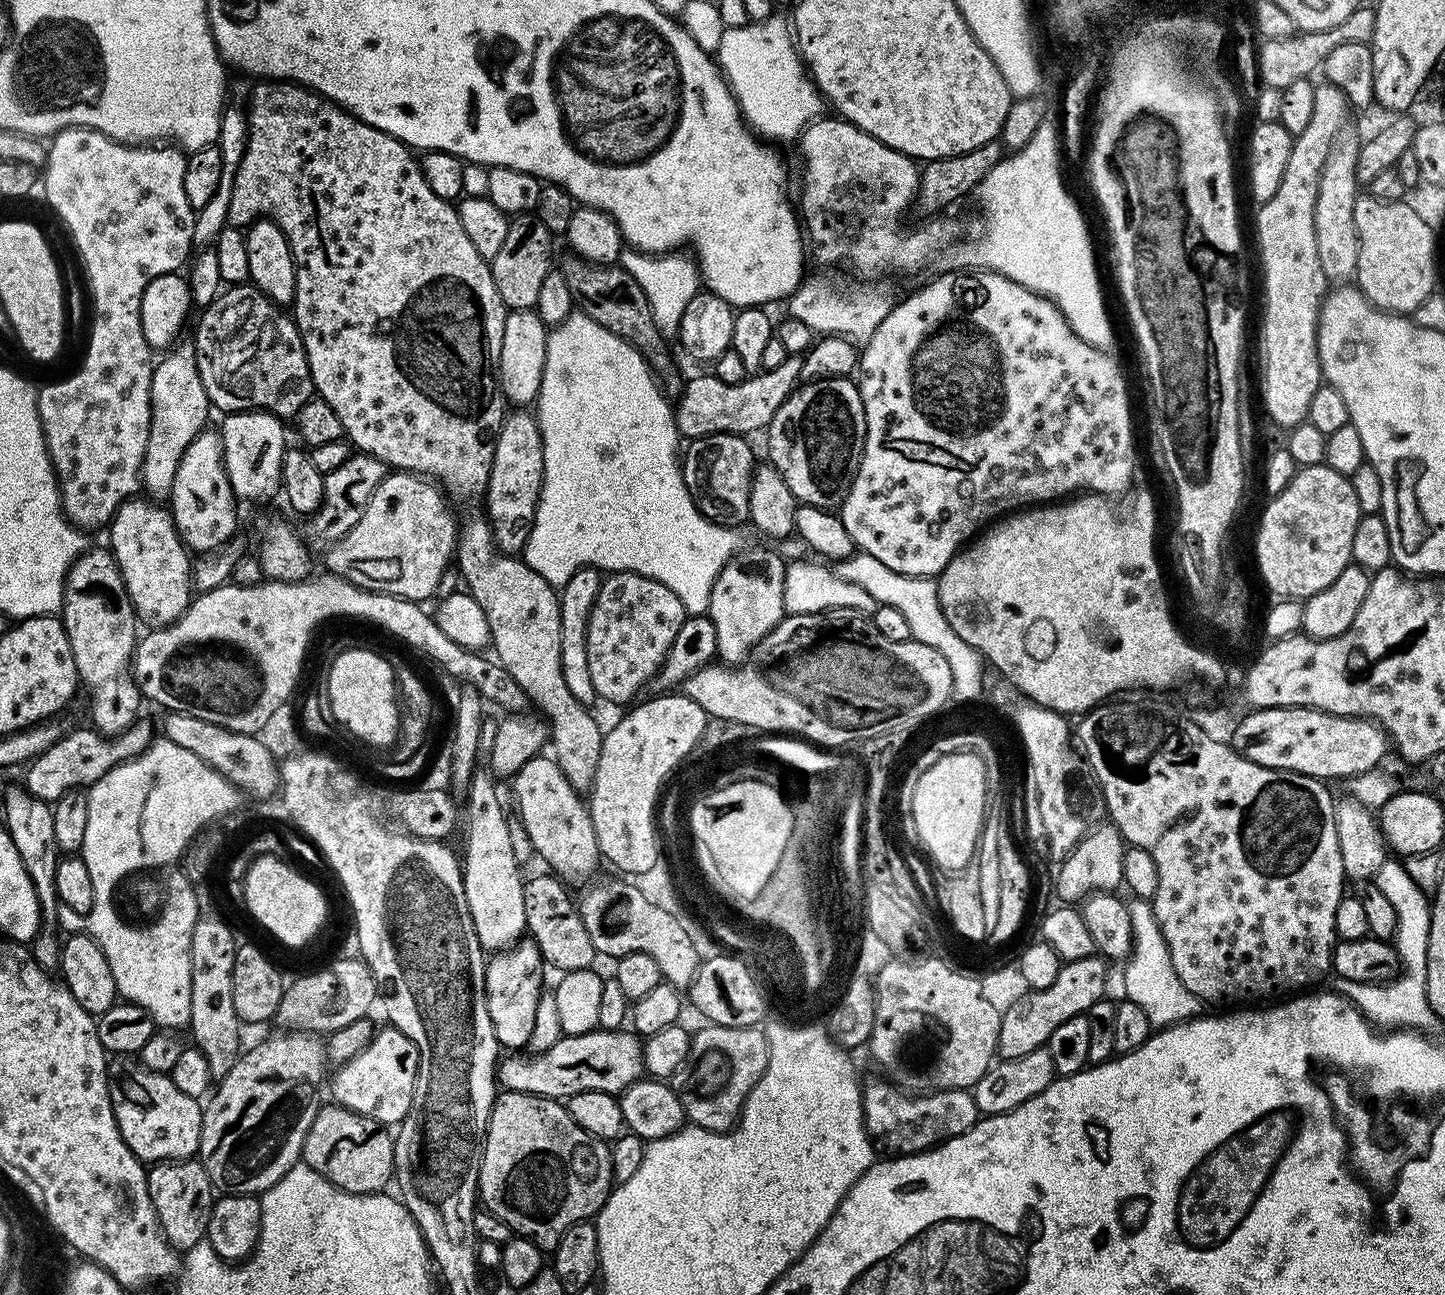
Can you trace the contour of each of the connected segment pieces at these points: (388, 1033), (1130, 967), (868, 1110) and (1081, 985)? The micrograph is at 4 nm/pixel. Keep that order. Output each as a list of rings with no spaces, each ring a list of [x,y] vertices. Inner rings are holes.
[[[391,1026],[384,1028],[373,1035],[358,1055],[335,1069],[331,1099],[340,1107],[372,1117],[380,1124],[396,1126],[404,1120],[413,1101],[418,1052],[408,1035]]]
[[[1139,898],[1131,899],[1128,913],[1132,930],[1132,951],[1125,963],[1127,966],[1122,980],[1125,999],[1137,1003],[1145,1011],[1154,1028],[1168,1027],[1199,1017],[1202,1002],[1186,990],[1186,986],[1182,985],[1182,980],[1175,973],[1169,947],[1162,938],[1161,928],[1154,918],[1151,903]]]
[[[887,1079],[872,1080],[862,1088],[864,1101],[864,1128],[875,1151],[889,1157],[913,1156],[915,1152],[927,1152],[937,1144],[958,1138],[974,1127],[982,1114],[971,1091],[955,1088],[927,1094],[909,1094]]]
[[[1099,955],[1082,958],[1078,962],[1064,964],[1058,978],[1054,978],[1054,986],[1022,994],[1022,998],[1018,998],[1018,1002],[1014,1002],[1014,1006],[1010,1006],[1010,1010],[1006,1010],[1000,1017],[996,1047],[999,1059],[1022,1058],[1022,1054],[1030,1054],[1030,1050],[1045,1047],[1050,1034],[1054,1034],[1054,1030],[1058,1030],[1062,1022],[1085,1015],[1090,1006],[1094,1006],[1094,1002],[1105,999],[1104,987],[1108,984],[1107,966],[1109,967]]]

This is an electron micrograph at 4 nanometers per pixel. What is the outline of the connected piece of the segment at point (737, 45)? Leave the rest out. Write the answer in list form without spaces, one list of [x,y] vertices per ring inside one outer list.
[[[773,14],[768,20],[757,24],[750,22],[741,28],[725,28],[715,55],[718,57],[720,71],[724,73],[724,79],[728,81],[728,89],[736,97],[744,123],[761,137],[772,142],[795,141],[812,121],[821,119],[823,112],[820,111],[825,111],[826,101],[800,58],[800,49],[796,46],[793,29],[785,17],[783,20],[780,14]]]

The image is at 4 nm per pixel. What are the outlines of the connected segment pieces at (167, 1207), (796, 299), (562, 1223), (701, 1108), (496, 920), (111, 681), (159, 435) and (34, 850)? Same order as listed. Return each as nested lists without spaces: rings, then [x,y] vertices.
[[[199,1159],[166,1160],[147,1169],[148,1193],[154,1214],[160,1223],[160,1233],[171,1248],[183,1254],[208,1235],[210,1214],[214,1203],[214,1187]]]
[[[830,276],[806,278],[787,299],[787,315],[794,320],[806,323],[813,333],[819,335],[841,335],[858,344],[867,343],[875,330],[885,320],[897,301],[894,288],[887,277],[858,280],[849,290],[838,290]]]
[[[501,1091],[496,1097],[492,1113],[488,1119],[488,1128],[484,1131],[484,1142],[480,1153],[480,1173],[478,1174],[478,1200],[489,1212],[498,1217],[506,1226],[512,1228],[513,1233],[522,1236],[526,1240],[532,1240],[541,1250],[554,1250],[566,1230],[570,1226],[591,1221],[600,1213],[600,1207],[608,1200],[614,1187],[614,1177],[612,1174],[612,1150],[605,1141],[599,1140],[596,1136],[591,1136],[574,1118],[570,1118],[567,1107],[561,1101],[551,1100],[549,1096],[531,1096],[528,1092]]]
[[[716,1024],[704,1027],[691,1033],[686,1058],[670,1077],[670,1083],[682,1102],[682,1110],[689,1125],[704,1128],[707,1132],[726,1132],[737,1127],[750,1090],[754,1090],[766,1070],[768,1037],[759,1027],[730,1029]]]
[[[484,722],[478,734],[478,754],[476,763],[480,765],[468,779],[468,797],[462,800],[462,832],[464,828],[464,856],[462,852],[462,871],[464,873],[464,893],[474,930],[478,934],[480,947],[495,954],[511,948],[526,932],[526,902],[524,901],[525,877],[520,876],[522,866],[514,858],[510,843],[509,813],[504,813],[500,792],[496,789],[497,777],[484,765],[494,750],[496,724]]]
[[[89,547],[70,566],[68,577],[64,583],[64,606],[62,609],[64,629],[70,638],[70,650],[74,650],[74,666],[81,685],[88,687],[92,695],[91,727],[102,736],[116,736],[126,730],[141,715],[142,697],[140,687],[132,676],[132,661],[138,643],[138,621],[136,611],[130,602],[130,594],[126,594],[126,586],[122,574],[116,565],[111,551],[107,547]]]
[[[182,338],[163,356],[165,357],[161,361],[159,359],[155,363],[150,378],[150,438],[146,438],[146,454],[142,458],[140,467],[143,491],[157,502],[167,501],[171,497],[174,474],[178,474],[178,462],[182,462],[182,454],[186,454],[190,442],[194,442],[194,438],[209,427],[208,412],[210,413],[206,386],[202,386],[202,378],[198,374],[195,341]]]
[[[23,786],[8,788],[4,792],[4,821],[2,821],[2,824],[13,840],[15,849],[18,850],[18,856],[26,868],[26,873],[30,876],[30,882],[34,886],[34,893],[37,894],[37,900],[40,903],[43,927],[30,944],[31,954],[42,967],[49,970],[55,969],[60,963],[60,945],[62,943],[61,937],[56,937],[58,924],[56,919],[56,906],[58,903],[56,871],[62,856],[54,842],[52,805],[47,804],[44,800],[34,798],[29,794],[28,789]]]

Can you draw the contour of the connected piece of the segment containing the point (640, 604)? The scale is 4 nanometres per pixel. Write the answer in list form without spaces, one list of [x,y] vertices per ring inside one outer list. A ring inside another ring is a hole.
[[[633,572],[611,573],[601,583],[598,598],[588,619],[588,665],[597,697],[604,700],[632,700],[644,683],[651,681],[664,665],[686,613],[682,598],[654,578]]]

